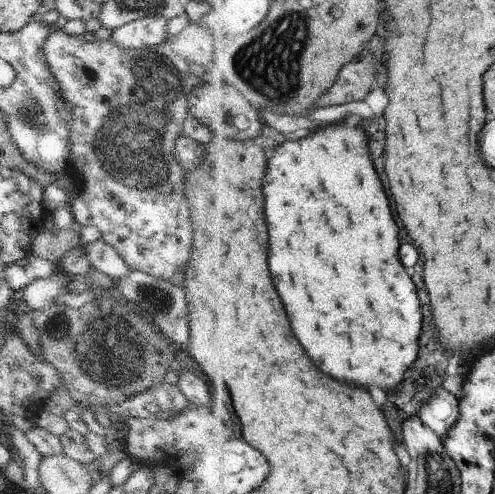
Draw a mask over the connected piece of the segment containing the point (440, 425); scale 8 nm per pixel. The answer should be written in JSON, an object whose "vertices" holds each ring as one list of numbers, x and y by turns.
{"vertices":[[442,388,428,404,422,406,420,414,422,420,444,439,450,436,454,424,458,424,460,412,459,397]]}

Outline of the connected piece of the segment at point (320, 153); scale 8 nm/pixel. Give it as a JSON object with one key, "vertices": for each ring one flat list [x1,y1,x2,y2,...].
{"vertices":[[340,122,338,126,326,124,320,126,322,130,316,134,308,134,308,138,304,140,286,140,278,145,278,156,272,158,270,162,270,176,266,180,266,196,270,196,270,232,272,232,272,256,270,256,270,264,272,264,272,272,274,272,274,280,278,284,278,290,282,292,282,298,286,302,286,308,294,320,294,330,298,332,298,338,302,340,302,344,306,346,306,350,310,352,312,360,328,374,334,376,336,380,348,382,348,384,356,384,360,388,372,388,378,386,386,392,396,392,402,388,406,374,410,372,410,368,416,366,418,358,420,358,420,338,422,338,422,322,424,322,424,310,422,310,422,300,418,294,418,286,412,280,412,276,408,274,402,258,400,258,400,226,396,222,392,204,390,204,390,196,386,192,386,186,374,166,372,154,370,154,370,146,368,146,368,136,364,130,344,124]]}

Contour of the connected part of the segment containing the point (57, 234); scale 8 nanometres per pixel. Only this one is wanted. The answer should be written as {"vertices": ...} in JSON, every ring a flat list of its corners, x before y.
{"vertices":[[77,227,44,229,34,238,30,254,48,260,53,266,58,267,59,262,64,258,64,254,74,250,76,245,80,244]]}

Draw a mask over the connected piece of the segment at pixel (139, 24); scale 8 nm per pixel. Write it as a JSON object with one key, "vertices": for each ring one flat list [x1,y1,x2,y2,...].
{"vertices":[[148,15,127,22,113,30,111,40,124,48,145,49,166,43,168,19,163,16]]}

